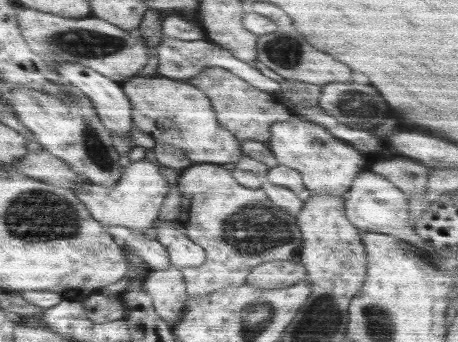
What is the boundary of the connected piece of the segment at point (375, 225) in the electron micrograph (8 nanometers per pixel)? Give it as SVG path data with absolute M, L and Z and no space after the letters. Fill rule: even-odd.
M370 170L360 172L353 178L346 198L346 216L361 231L372 231L396 237L414 247L421 248L422 241L411 227L411 211L408 195L396 188L386 177L378 176Z

